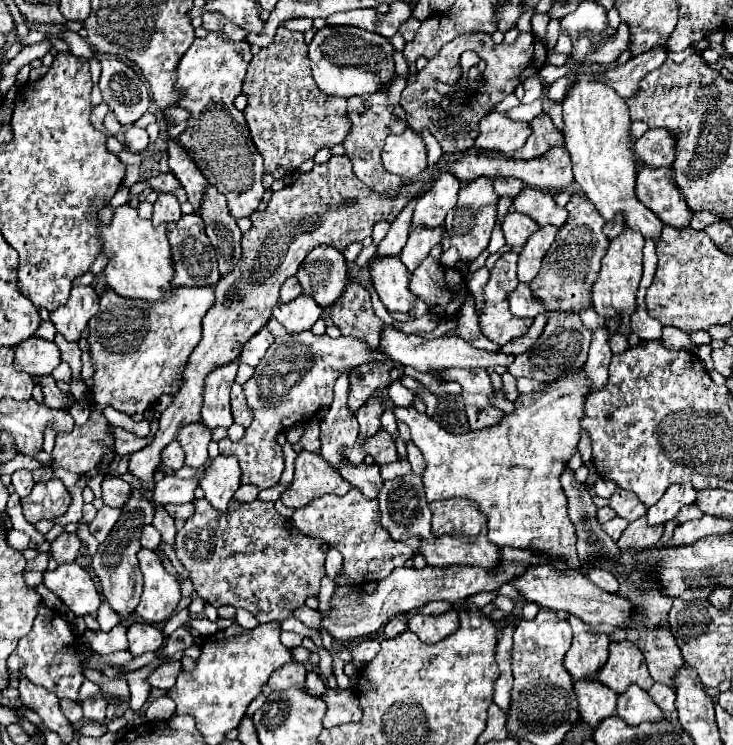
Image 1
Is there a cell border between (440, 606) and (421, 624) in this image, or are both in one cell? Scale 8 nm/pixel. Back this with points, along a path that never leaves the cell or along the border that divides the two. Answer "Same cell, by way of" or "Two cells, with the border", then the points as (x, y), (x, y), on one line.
Two cells, with the border (419, 611), (423, 612), (425, 615), (437, 616), (442, 615), (443, 613), (447, 613), (447, 611), (452, 611), (456, 607)

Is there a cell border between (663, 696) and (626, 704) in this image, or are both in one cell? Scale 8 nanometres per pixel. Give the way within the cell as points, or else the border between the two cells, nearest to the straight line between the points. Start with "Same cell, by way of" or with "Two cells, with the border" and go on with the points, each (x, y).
Two cells, with the border (647, 690), (647, 693), (651, 696), (651, 699), (653, 699), (653, 701), (661, 708), (661, 711), (664, 711), (664, 714), (666, 714)

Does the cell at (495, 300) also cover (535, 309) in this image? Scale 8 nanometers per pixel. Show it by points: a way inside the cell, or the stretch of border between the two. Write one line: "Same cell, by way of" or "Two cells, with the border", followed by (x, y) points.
Two cells, with the border (520, 282), (517, 288), (514, 288), (514, 291), (511, 291), (507, 296), (509, 309), (517, 317), (534, 318)

